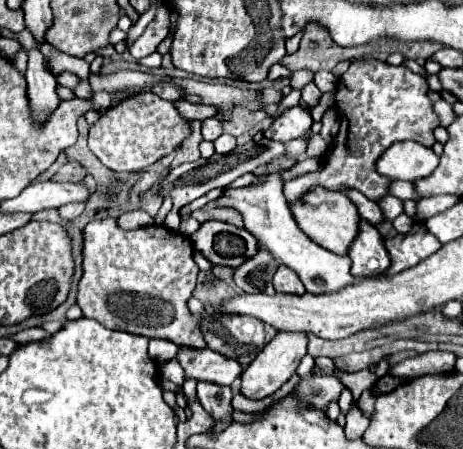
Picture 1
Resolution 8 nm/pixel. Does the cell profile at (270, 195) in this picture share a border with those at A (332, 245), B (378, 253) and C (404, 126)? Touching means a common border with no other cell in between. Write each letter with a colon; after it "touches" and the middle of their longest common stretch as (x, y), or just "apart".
A: touches (311, 238)
B: touches (351, 266)
C: touches (284, 195)

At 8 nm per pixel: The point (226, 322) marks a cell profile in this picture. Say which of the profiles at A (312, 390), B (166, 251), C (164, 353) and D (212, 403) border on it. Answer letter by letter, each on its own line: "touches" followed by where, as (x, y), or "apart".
A: apart
B: touches (203, 332)
C: apart
D: apart

